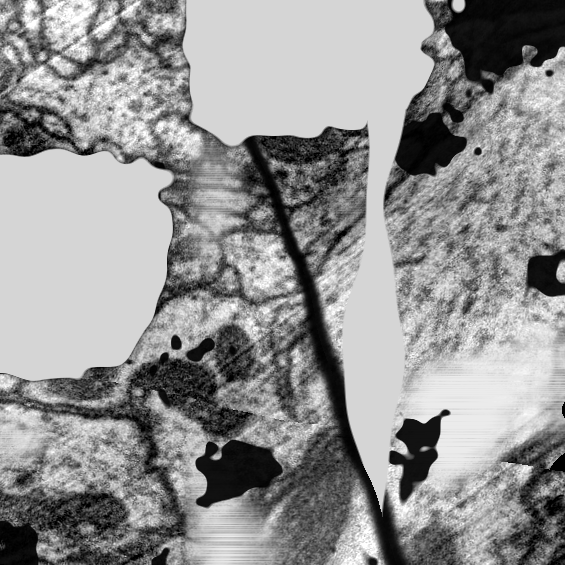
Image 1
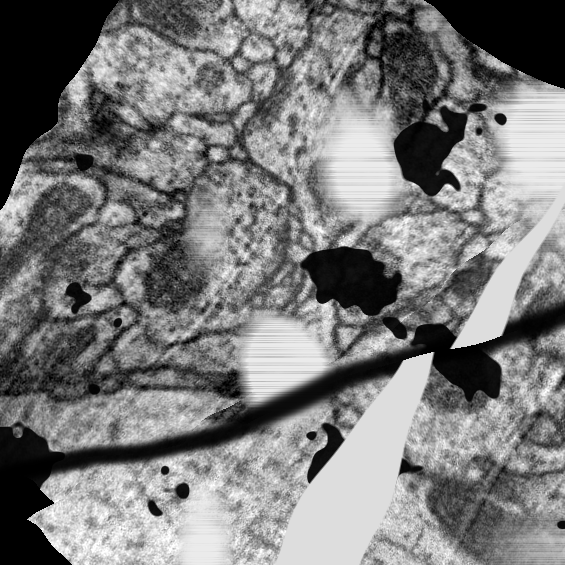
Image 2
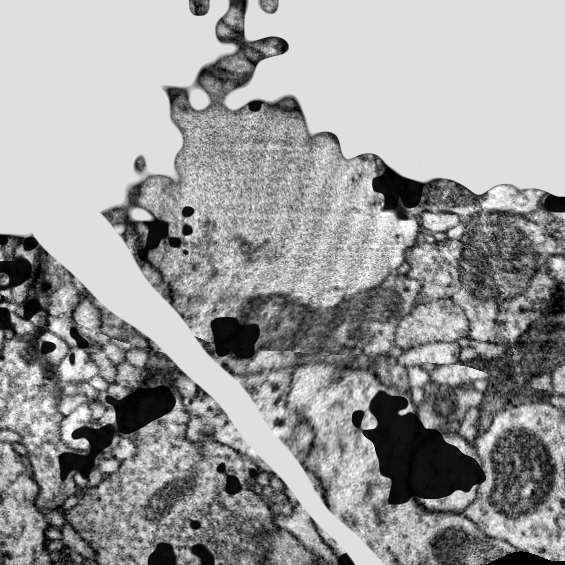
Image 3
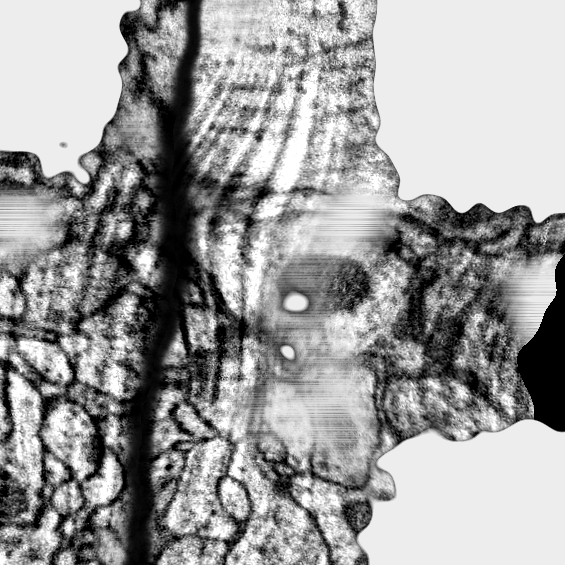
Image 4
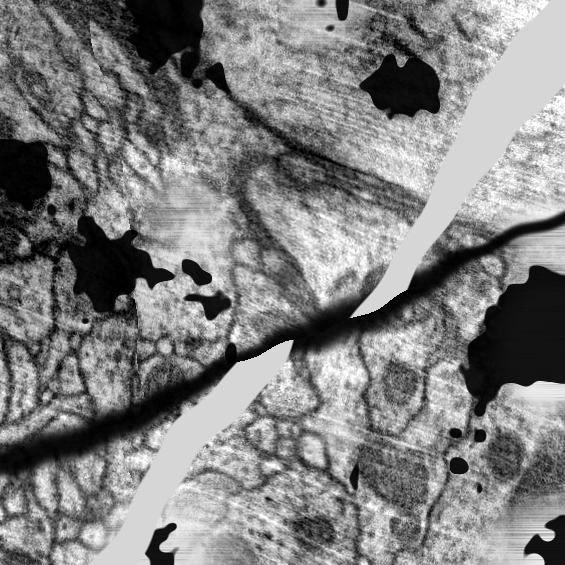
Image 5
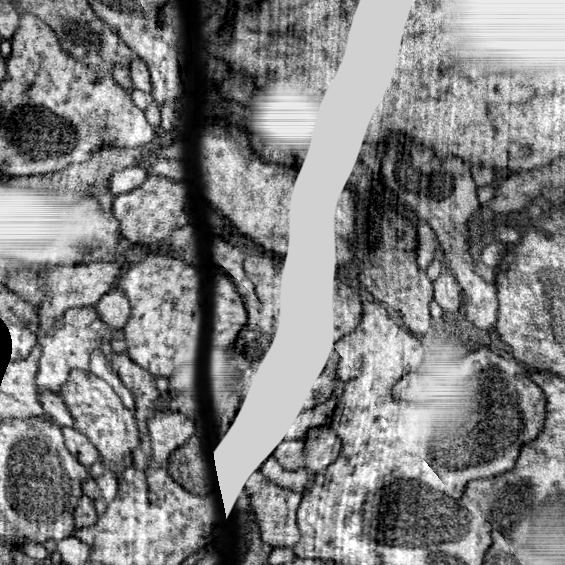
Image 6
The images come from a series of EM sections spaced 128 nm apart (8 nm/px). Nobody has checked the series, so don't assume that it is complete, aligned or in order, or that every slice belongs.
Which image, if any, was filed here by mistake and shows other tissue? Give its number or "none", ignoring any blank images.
3

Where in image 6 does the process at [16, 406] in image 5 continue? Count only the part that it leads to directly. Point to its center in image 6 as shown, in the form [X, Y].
[12, 320]

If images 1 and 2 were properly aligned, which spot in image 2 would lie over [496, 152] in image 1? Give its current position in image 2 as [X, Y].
[69, 445]

